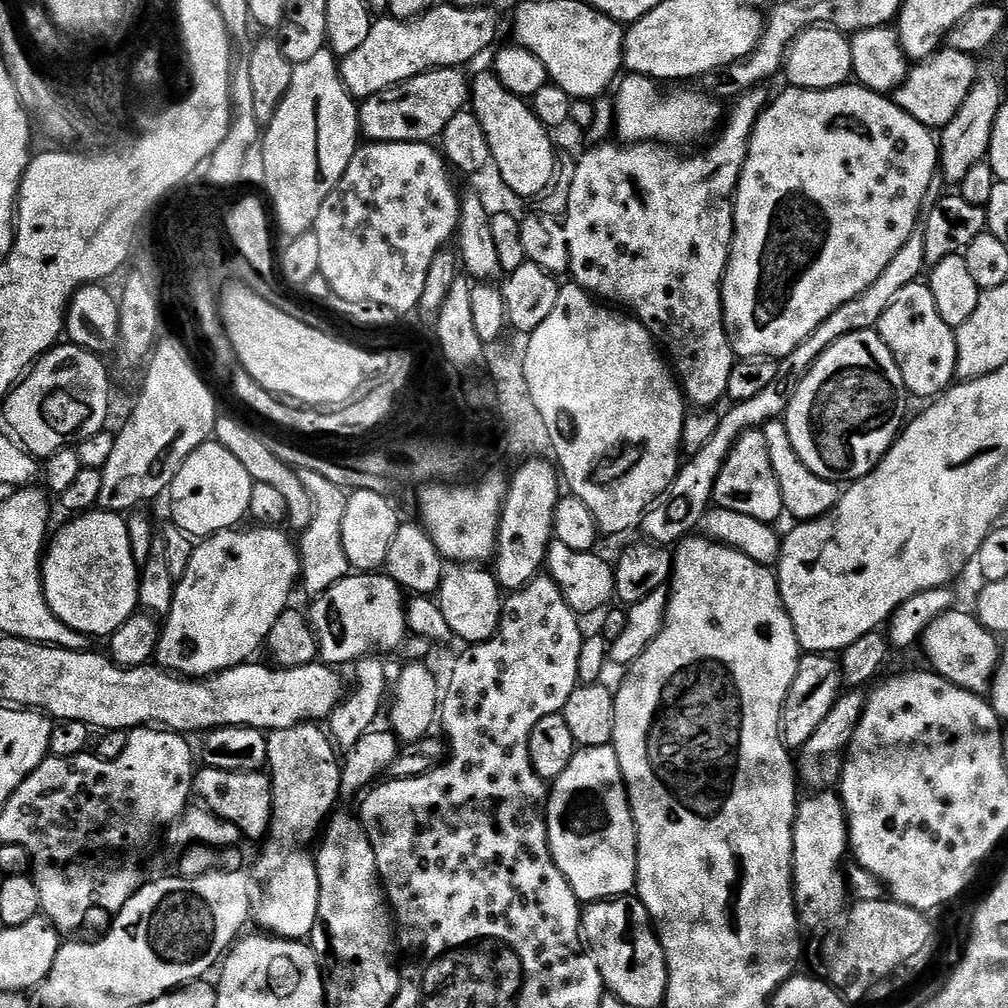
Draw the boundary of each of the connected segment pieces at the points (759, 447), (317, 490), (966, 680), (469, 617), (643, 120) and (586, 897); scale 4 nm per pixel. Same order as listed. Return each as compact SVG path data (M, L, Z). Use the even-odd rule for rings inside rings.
M749 430L733 444L732 453L726 458L716 479L712 498L715 507L735 510L738 514L747 514L749 518L758 518L758 522L763 524L775 525L776 519L785 515L782 490L778 490L778 478L774 478L774 466L770 466L770 450L766 446L763 431Z
M317 475L311 477L310 487L312 489L312 503L316 506L316 513L310 522L310 526L305 528L299 535L298 551L300 554L300 580L302 581L302 588L309 592L309 597L315 598L324 592L328 592L330 586L342 582L342 578L346 578L350 574L346 550L342 550L342 514L346 514L348 496L345 489L334 486L334 482L326 482L326 478Z
M953 610L928 627L922 648L928 651L928 656L932 659L931 671L954 682L954 686L984 694L991 689L996 677L996 667L1000 664L1002 645L999 643L1001 644L1001 641L996 633L982 626L971 611Z
M456 566L445 571L444 581L440 584L438 603L442 615L450 625L453 637L465 640L471 646L486 642L500 629L502 611L502 589L496 583L496 577L484 566Z
M635 74L625 75L619 84L615 89L616 132L624 144L684 146L680 144L692 144L703 136L711 137L721 123L721 101L703 91L672 92L667 96L666 93L660 92L661 85L657 81L649 76Z
M611 743L594 746L593 748L581 747L572 755L570 766L556 781L551 785L550 795L548 797L548 841L550 842L550 850L554 862L558 866L558 870L562 870L562 874L566 878L566 882L574 890L574 894L582 902L595 902L598 900L611 900L613 898L624 898L629 894L635 893L636 890L636 823L632 817L632 807L628 801L628 788L624 784L624 775L620 769L618 762L618 754L615 747Z

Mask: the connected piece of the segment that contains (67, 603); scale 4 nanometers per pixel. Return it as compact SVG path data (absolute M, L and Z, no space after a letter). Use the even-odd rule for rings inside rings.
M93 510L77 515L60 533L51 537L42 557L44 597L50 610L66 626L78 630L89 638L111 637L128 619L137 615L141 569L131 554L127 519L119 512Z

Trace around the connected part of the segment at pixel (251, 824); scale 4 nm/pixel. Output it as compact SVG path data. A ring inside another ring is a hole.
M201 767L194 781L194 792L202 804L218 818L238 826L249 840L263 841L272 826L272 778L267 771L231 772Z

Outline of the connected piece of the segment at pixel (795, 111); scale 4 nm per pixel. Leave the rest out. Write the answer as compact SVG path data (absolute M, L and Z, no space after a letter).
M855 82L826 90L791 86L785 89L785 92L773 104L771 101L760 115L748 143L742 174L736 183L732 209L736 228L732 231L732 253L728 256L728 268L724 272L724 283L720 285L720 293L724 307L724 327L732 337L732 350L740 360L753 360L759 356L783 358L786 354L798 350L798 346L802 346L802 342L806 342L806 338L810 338L810 334L814 334L814 330L818 330L818 326L822 326L822 322L826 322L826 318L830 318L830 314L834 314L838 306L858 298L870 285L878 282L886 266L890 266L894 254L898 254L898 250L906 246L912 233L917 231L922 209L928 200L928 191L938 176L938 140L933 129L922 126L922 122L910 118L906 110L897 106L895 99L872 92Z

